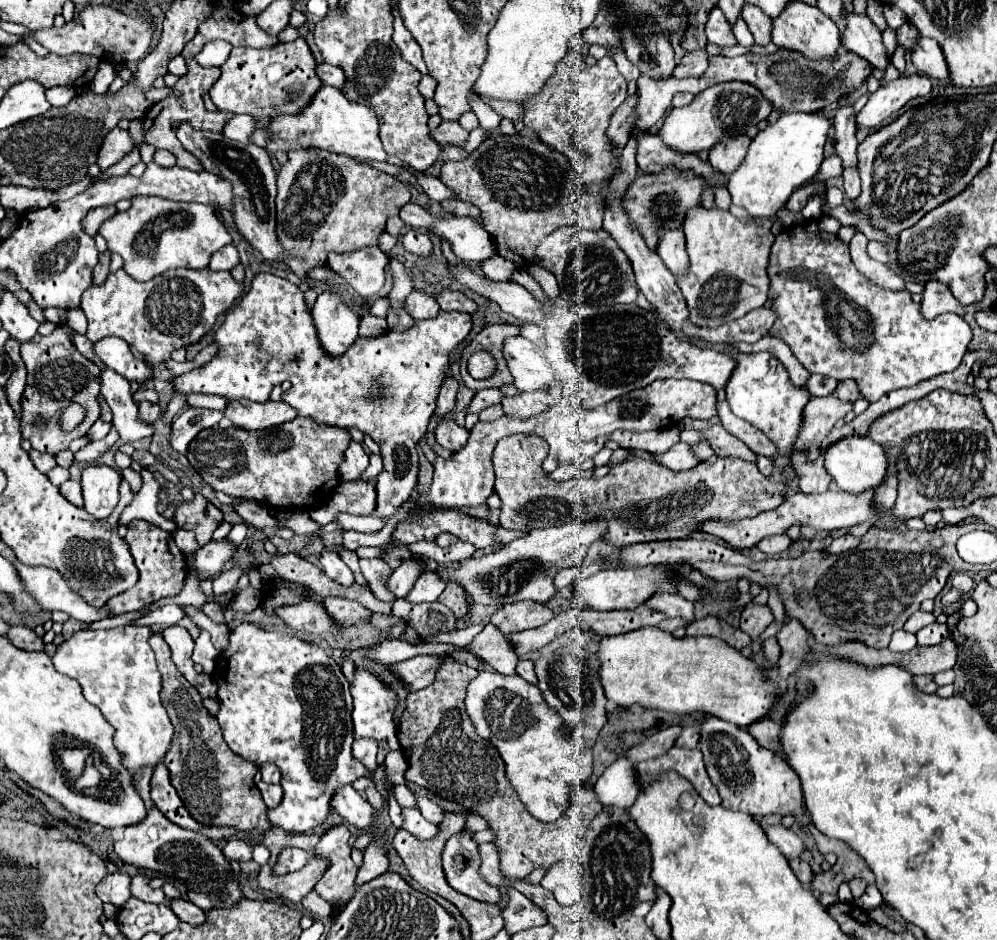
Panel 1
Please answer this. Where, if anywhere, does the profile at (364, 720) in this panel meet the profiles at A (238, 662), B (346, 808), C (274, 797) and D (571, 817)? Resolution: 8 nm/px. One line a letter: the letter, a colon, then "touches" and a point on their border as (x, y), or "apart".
A: touches (351, 712)
B: apart
C: apart
D: touches (397, 738)

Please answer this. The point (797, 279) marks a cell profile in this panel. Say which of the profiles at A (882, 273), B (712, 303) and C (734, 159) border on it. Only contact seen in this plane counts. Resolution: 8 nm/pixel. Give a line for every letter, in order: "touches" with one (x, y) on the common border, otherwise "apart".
A: touches (867, 278)
B: touches (766, 267)
C: apart

